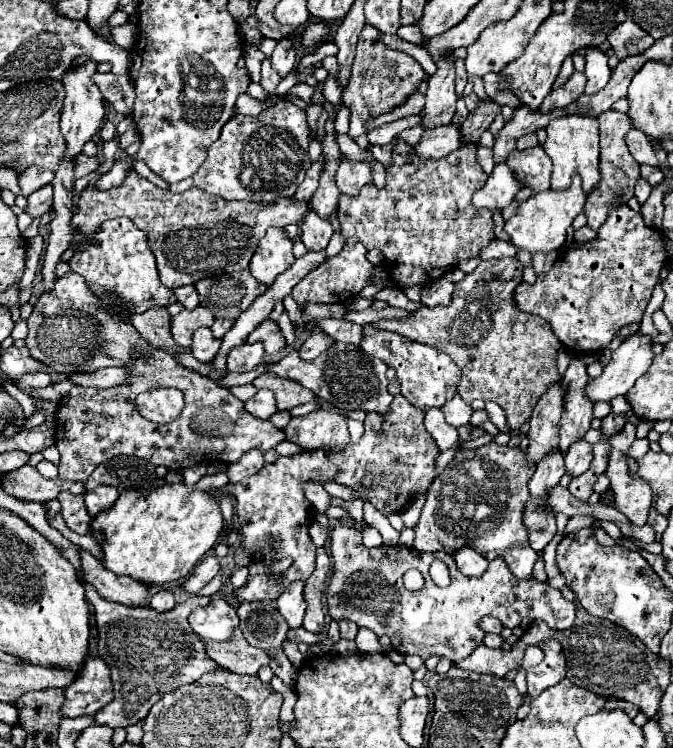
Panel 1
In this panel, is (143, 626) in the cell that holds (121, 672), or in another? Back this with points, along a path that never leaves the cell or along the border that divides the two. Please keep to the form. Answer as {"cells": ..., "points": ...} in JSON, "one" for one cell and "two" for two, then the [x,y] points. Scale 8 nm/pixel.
{"cells":"one","points":[[123,645]]}

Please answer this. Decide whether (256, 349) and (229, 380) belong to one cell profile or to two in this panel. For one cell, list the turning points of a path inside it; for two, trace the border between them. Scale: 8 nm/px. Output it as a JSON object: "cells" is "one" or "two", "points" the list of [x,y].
{"cells":"two","points":[[228,371],[248,373],[248,371],[257,370],[257,368],[259,368],[259,366],[262,364]]}

